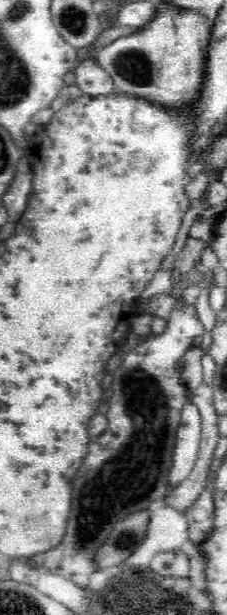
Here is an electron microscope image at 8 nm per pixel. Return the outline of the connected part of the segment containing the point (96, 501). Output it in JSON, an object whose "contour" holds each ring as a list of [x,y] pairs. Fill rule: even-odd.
{"contour":[[[178,299],[176,308],[167,319],[167,325],[163,333],[151,334],[142,342],[138,342],[133,351],[129,351],[118,369],[113,372],[111,389],[113,395],[105,399],[110,407],[106,417],[108,426],[105,433],[97,436],[95,441],[90,441],[88,452],[79,470],[83,489],[79,487],[77,493],[73,493],[73,511],[69,517],[69,525],[65,531],[65,539],[51,551],[33,555],[33,563],[37,567],[45,567],[51,573],[55,573],[74,581],[83,589],[89,587],[89,577],[97,571],[95,553],[101,547],[101,543],[109,537],[110,531],[122,519],[139,510],[150,507],[156,499],[165,499],[168,495],[168,473],[174,455],[174,443],[176,431],[180,426],[182,409],[190,399],[187,395],[187,387],[181,380],[181,359],[193,347],[193,339],[201,337],[205,332],[197,315],[195,305],[189,306],[183,300]]]}

